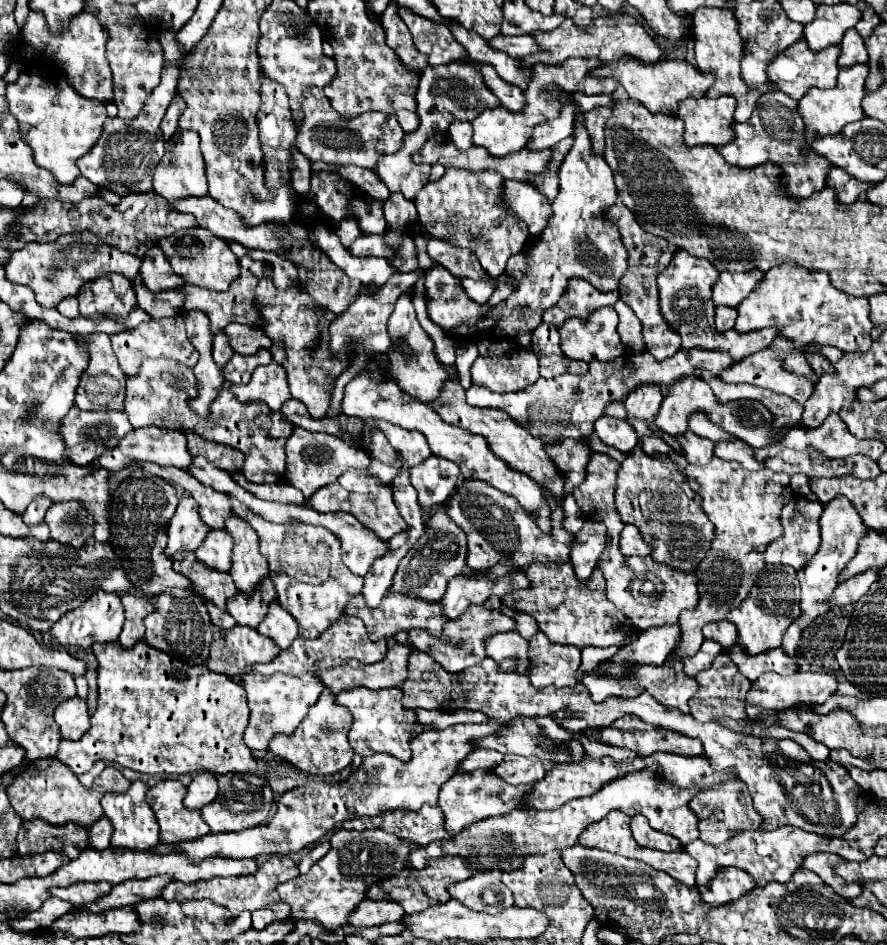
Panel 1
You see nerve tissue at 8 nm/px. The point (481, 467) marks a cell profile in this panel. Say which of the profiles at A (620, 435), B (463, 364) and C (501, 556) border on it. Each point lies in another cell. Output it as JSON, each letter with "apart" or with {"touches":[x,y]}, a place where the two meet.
{"A":"apart","B":"apart","C":{"touches":[519,504]}}

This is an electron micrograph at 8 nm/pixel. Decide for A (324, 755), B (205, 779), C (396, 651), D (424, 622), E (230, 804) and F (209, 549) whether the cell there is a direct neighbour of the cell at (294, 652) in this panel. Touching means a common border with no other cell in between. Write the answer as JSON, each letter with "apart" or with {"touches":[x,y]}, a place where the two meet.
{"A":"apart","B":"apart","C":{"touches":[342,664]},"D":{"touches":[365,628]},"E":"apart","F":"apart"}

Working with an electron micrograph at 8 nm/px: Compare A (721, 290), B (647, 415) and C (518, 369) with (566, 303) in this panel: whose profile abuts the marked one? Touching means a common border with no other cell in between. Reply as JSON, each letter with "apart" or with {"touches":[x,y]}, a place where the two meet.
{"A":"apart","B":"apart","C":"apart"}

